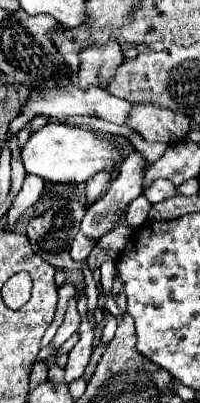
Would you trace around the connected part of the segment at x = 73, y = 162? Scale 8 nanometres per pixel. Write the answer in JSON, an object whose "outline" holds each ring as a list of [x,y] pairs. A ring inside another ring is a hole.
{"outline":[[[48,121],[40,131],[32,133],[22,149],[26,171],[54,183],[84,183],[100,171],[112,173],[114,167],[118,167],[124,159],[124,149],[114,145],[110,139],[100,137],[96,131],[52,121]]]}

